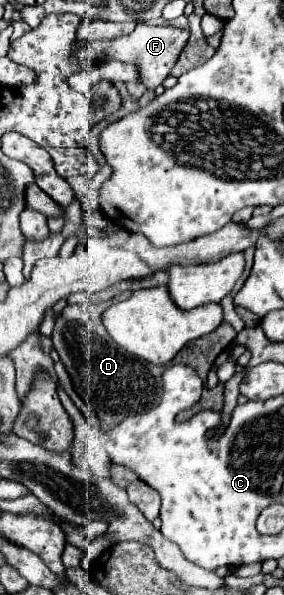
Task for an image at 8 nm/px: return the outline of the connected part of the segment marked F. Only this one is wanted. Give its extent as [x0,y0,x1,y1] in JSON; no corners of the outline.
[78,23,186,89]

